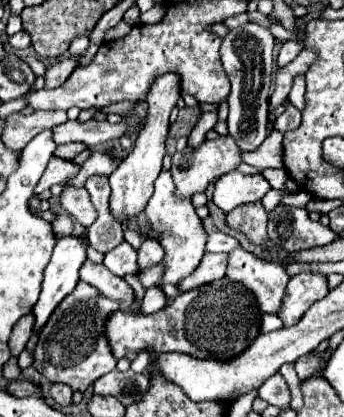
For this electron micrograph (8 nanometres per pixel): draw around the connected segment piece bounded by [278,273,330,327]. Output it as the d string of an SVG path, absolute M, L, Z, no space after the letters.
M302 273L292 277L278 317L286 327L296 325L296 319L300 319L314 301L324 299L324 295L328 295L328 289L328 279L324 275Z

